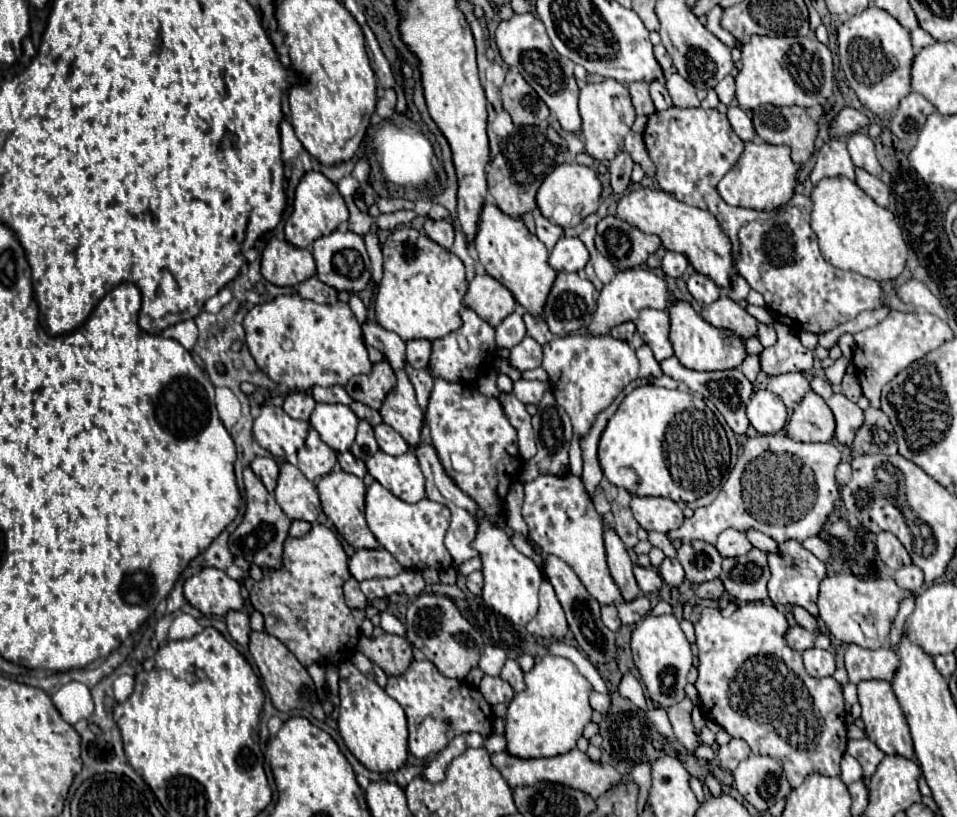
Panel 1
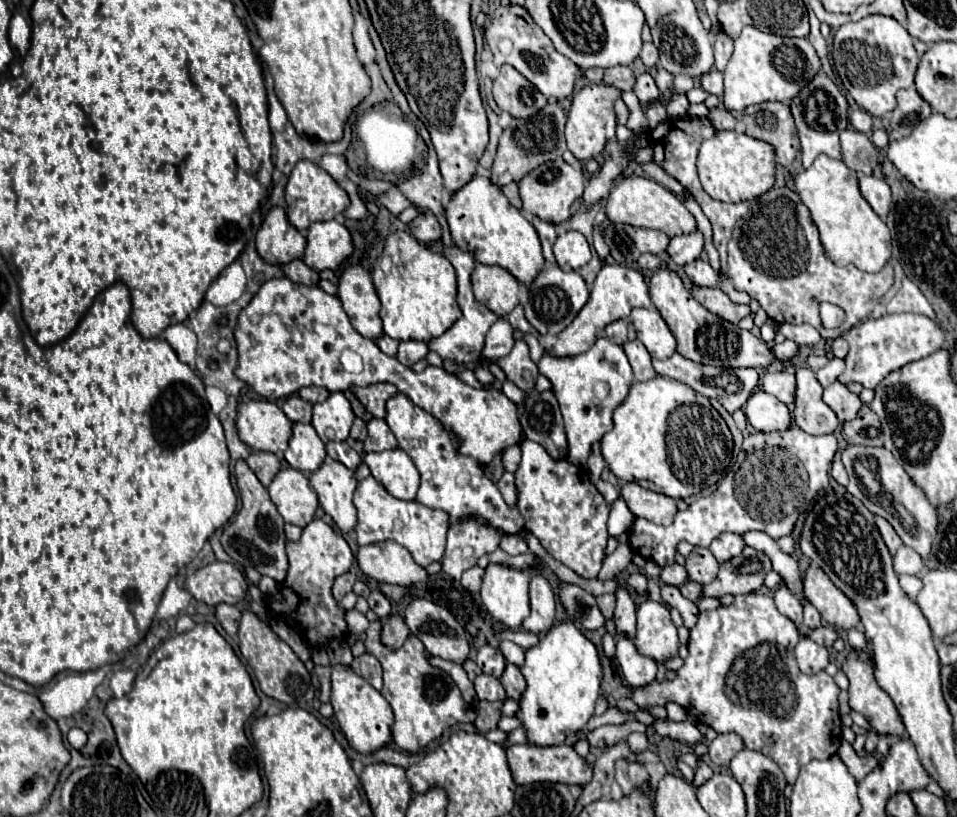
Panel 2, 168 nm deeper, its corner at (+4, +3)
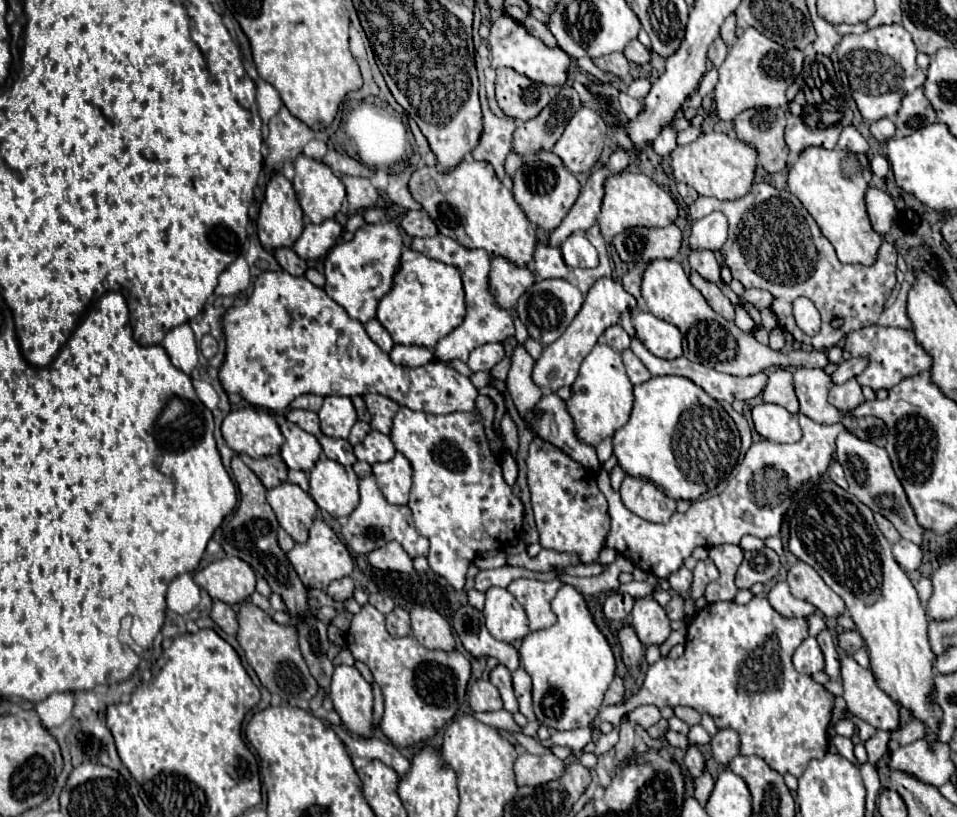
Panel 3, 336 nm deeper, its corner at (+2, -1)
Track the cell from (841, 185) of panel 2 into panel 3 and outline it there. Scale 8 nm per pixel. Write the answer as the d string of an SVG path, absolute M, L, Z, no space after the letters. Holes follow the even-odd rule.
M823 147L805 149L789 169L787 177L787 189L811 213L821 233L835 247L839 261L861 263L869 267L871 263L875 263L877 251L883 245L883 237L871 227L865 209L867 187L869 187L867 169L859 163L859 159L855 159L855 155L849 155L847 151L841 149L833 151Z

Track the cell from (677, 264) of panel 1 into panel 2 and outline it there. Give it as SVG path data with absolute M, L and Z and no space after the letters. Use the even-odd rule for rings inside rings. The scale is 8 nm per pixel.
M695 231L695 233L689 233L689 235L673 237L667 253L671 255L671 259L677 265L685 265L685 263L691 263L693 259L697 259L703 253L703 245L705 245L703 233Z

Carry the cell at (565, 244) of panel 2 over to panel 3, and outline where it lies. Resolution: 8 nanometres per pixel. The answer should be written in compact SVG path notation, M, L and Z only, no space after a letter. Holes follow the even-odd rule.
M581 231L561 243L561 255L567 267L597 267L597 251Z

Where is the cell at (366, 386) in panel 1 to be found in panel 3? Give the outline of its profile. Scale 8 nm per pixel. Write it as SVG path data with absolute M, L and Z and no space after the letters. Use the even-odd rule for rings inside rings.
M365 393L363 399L365 399L365 405L367 405L367 409L371 413L371 419L373 419L371 429L389 435L391 421L393 421L395 413L399 411L399 405L393 399L389 399L385 395L379 395L379 393Z

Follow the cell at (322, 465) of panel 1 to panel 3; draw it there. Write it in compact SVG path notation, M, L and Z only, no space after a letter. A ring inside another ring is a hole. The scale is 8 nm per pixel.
M281 421L281 431L285 437L285 443L281 447L281 457L287 463L289 469L309 471L321 457L321 447L315 435L303 431L299 425Z

